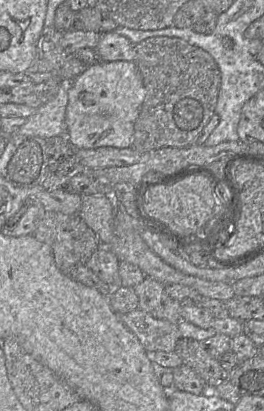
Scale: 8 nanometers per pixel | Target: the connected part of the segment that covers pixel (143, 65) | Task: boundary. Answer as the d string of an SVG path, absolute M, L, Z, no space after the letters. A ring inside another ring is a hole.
M152 37L135 45L135 60L143 85L145 99L134 125L131 147L148 154L164 147L186 148L195 145L195 140L215 114L221 77L213 58L204 50L174 37Z

